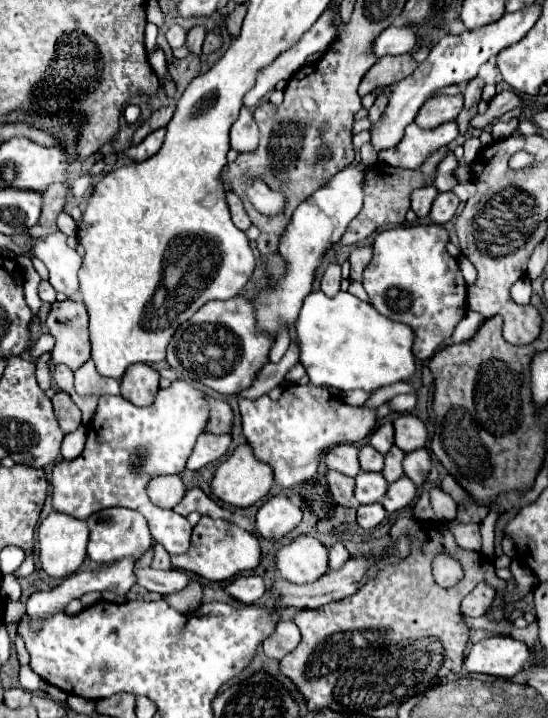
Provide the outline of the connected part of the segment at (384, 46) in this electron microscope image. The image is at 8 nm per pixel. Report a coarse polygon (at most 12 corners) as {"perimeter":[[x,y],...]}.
{"perimeter":[[388,26],[372,42],[378,58],[406,54],[416,36],[406,26]]}

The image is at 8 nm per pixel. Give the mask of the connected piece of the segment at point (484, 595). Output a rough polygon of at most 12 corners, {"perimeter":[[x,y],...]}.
{"perimeter":[[478,584],[464,600],[464,616],[482,616],[496,592]]}

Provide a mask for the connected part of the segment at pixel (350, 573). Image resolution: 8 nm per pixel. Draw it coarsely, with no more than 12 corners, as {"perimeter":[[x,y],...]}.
{"perimeter":[[350,558],[340,570],[298,586],[276,580],[284,606],[318,608],[356,594],[370,562]]}

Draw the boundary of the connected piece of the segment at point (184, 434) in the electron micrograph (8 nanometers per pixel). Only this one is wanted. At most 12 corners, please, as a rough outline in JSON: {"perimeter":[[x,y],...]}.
{"perimeter":[[184,380],[138,408],[100,396],[82,454],[52,470],[52,508],[146,516],[168,554],[186,516],[146,484],[180,474],[208,422]]}

